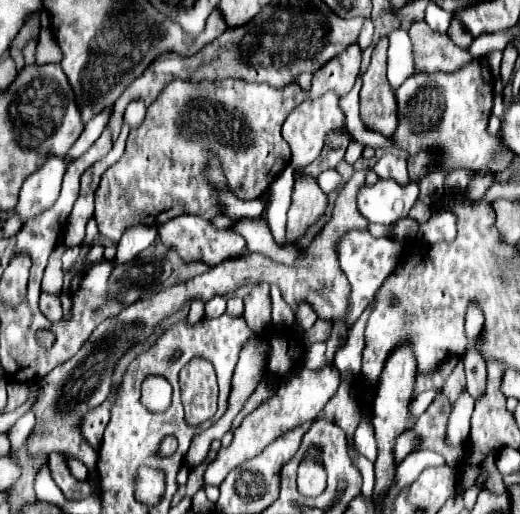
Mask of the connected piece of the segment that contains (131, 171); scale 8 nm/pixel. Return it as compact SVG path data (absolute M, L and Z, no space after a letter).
M358 44L348 46L338 58L332 58L314 74L312 86L308 90L302 90L298 84L288 84L284 88L272 88L268 84L250 84L244 80L200 80L200 82L184 82L176 80L170 82L162 94L146 108L144 122L130 130L126 140L124 156L118 164L108 168L102 174L100 186L96 190L96 224L104 238L118 244L124 230L134 224L164 224L170 218L182 216L182 214L194 214L202 216L204 220L212 220L214 216L220 216L220 198L216 188L210 184L210 180L204 178L204 168L208 164L210 154L218 154L222 168L226 168L228 178L228 190L240 198L240 200L256 200L260 198L266 188L276 180L280 170L290 162L290 146L282 138L282 124L288 118L288 114L302 104L304 100L318 98L322 92L333 91L339 96L344 96L352 90L354 80L360 70L362 52Z

